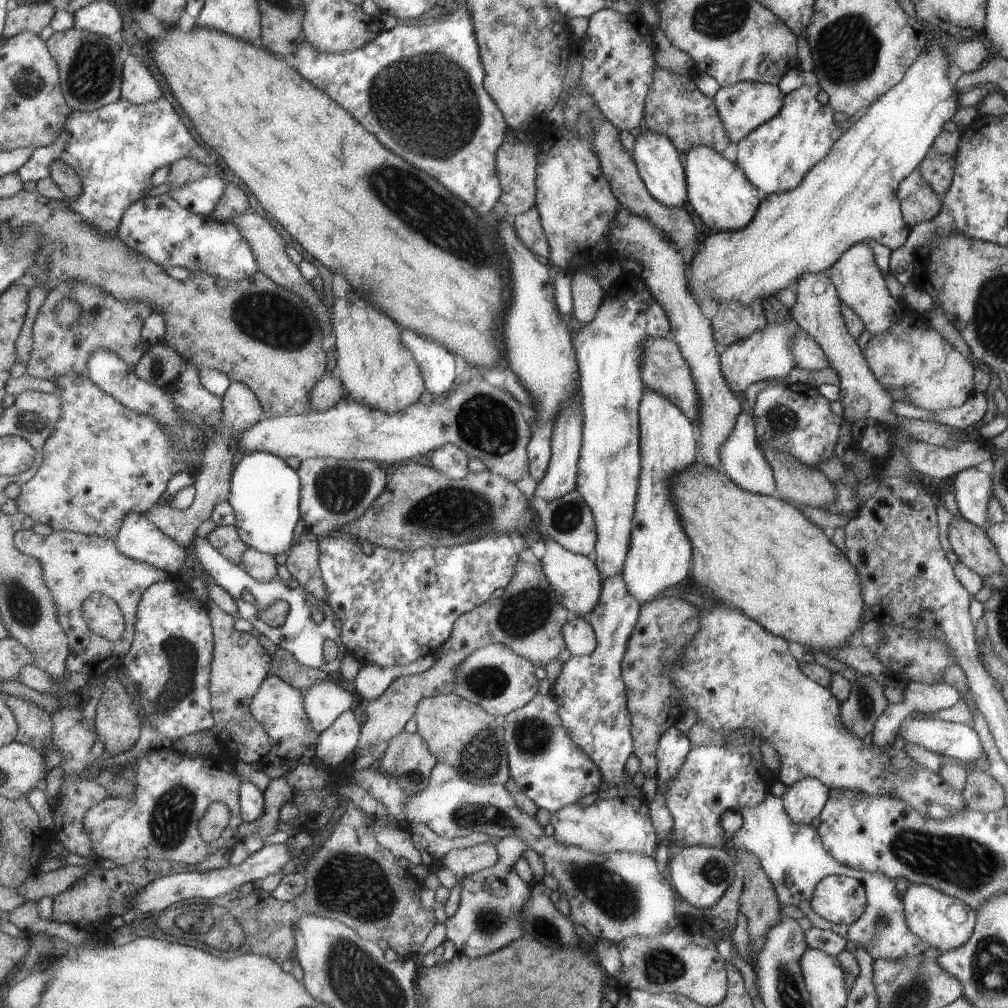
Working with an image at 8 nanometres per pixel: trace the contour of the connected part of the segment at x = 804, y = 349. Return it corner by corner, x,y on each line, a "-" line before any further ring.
796,328
796,338
792,340
791,352
795,366
805,370
821,370
828,364
828,358
818,345
803,329

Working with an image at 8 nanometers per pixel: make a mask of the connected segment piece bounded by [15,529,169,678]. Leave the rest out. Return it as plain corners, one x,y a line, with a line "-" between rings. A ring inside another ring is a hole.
27,529
17,532
15,543
21,552
33,554
40,558
44,569
44,579
54,596
58,619
68,636
69,656
67,666
71,673
85,673
91,678
106,674
109,668
121,668
125,655
135,638
136,608
139,606
141,595
151,587
153,583
165,580
169,574
156,566
151,566
143,561
131,560
126,557
118,547
116,539
108,539
102,536
89,536
73,531
53,531
49,536
41,536
35,529
-
95,593
103,593
113,597
123,609
125,615
125,634
116,641
107,640
99,636
88,627
88,620
84,618
84,602

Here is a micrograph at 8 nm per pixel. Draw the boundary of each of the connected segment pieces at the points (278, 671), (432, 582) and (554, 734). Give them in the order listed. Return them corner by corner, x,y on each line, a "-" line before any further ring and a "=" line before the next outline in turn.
259,635
257,640
260,640
260,644
271,654
271,674
288,682
301,693
317,681
338,681
337,678
326,675
319,669
297,664
296,658
290,652
275,646
265,636
=
489,533
477,540
469,541
462,545
423,547
414,551
398,551
386,549
385,547
375,547
369,556
363,554
360,546
356,543
350,543
341,538
325,536
318,540
317,562
320,568
320,577
326,592
324,600
331,607
334,618
338,618
341,621
340,639
347,650
347,654
351,656
352,660
357,660
361,664
378,664
382,667
392,667
411,663
413,659
420,658
421,655
435,652
440,644
451,636
452,626
455,624
457,618
473,610
476,606
481,605
481,602
485,602
485,600
489,598
489,594
491,594
495,588
507,586
509,580
512,579
511,576
516,572
517,557
515,544
513,544
513,540
509,538
509,535
505,533
=
537,693
527,704
502,717
509,776
537,809
545,808
550,814
559,811
565,805
575,803
582,796
597,792
603,778
597,765
574,744
564,725
560,723
559,713
556,711
558,706
551,695

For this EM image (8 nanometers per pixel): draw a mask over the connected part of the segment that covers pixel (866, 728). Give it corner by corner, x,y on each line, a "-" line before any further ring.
855,675
857,679
855,682
850,683
849,694
847,698
840,703
839,711
840,720
843,721
843,724
862,740
872,731
875,719
881,714
887,702
885,701
885,696
882,694
883,686
877,684
876,680
866,677
865,675

